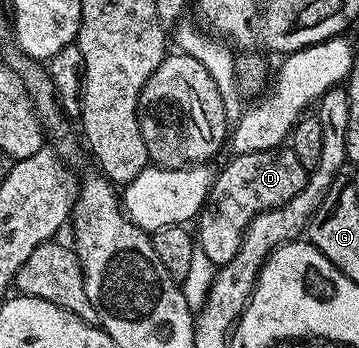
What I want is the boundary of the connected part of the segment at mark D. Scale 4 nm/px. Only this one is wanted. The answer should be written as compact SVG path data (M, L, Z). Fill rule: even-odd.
M282 146L279 148L272 148L272 150L263 150L262 152L243 152L237 155L234 155L234 160L230 162L229 165L226 166L222 172L219 172L219 175L216 177L215 183L211 189L211 200L212 203L217 203L214 206L213 212L217 216L209 216L205 220L205 225L201 228L201 236L199 232L199 248L200 251L203 251L207 254L207 258L212 260L214 265L218 265L221 261L221 256L232 256L235 258L237 254L239 254L239 250L241 249L241 243L245 238L245 232L249 229L249 224L252 223L253 219L260 215L261 212L268 212L272 213L274 210L280 209L277 208L280 206L288 205L289 201L296 198L296 196L305 189L307 183L307 169L303 166L303 162L299 162L299 158L293 153L292 147L289 146Z

